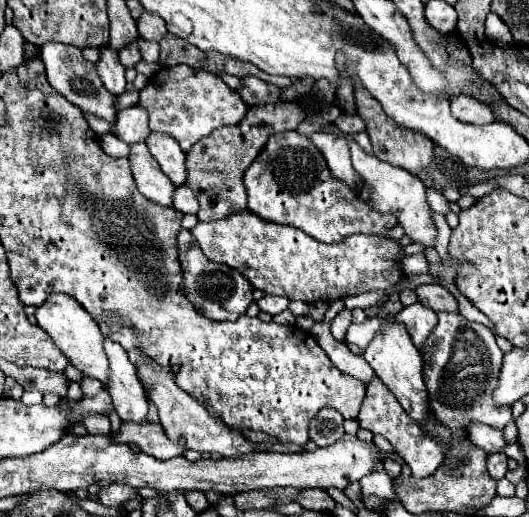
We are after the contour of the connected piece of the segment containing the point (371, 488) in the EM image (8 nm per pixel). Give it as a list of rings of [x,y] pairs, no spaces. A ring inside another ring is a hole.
[[[376,466],[376,470],[372,474],[364,476],[360,480],[360,486],[362,486],[362,494],[364,496],[376,494],[380,498],[390,498],[390,500],[396,498],[396,492],[394,492],[394,486],[392,486],[392,478],[384,472],[382,466]]]

